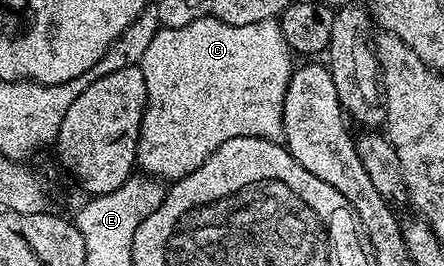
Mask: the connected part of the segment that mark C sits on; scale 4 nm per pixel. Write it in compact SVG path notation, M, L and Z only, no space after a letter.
M199 18L182 28L161 28L154 36L154 40L150 40L150 48L146 48L146 56L142 56L139 65L142 76L146 80L146 96L148 97L144 109L144 119L140 125L140 143L136 149L139 169L145 175L154 178L175 180L194 172L194 168L201 166L218 147L226 144L226 140L234 140L238 136L279 139L284 133L284 101L286 100L286 88L290 84L294 69L292 58L294 59L293 51L289 50L286 36L282 36L282 28L276 18L267 18L261 22L241 26L231 26L220 22L217 18Z

